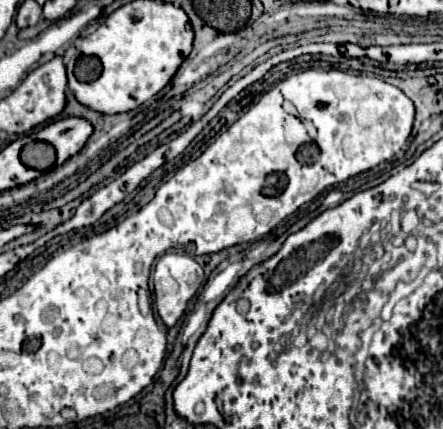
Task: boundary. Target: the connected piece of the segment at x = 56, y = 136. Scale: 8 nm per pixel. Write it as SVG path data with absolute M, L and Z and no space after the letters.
M63 118L41 128L41 140L57 148L57 164L63 164L67 158L75 156L87 138L91 136L93 126L83 118Z

